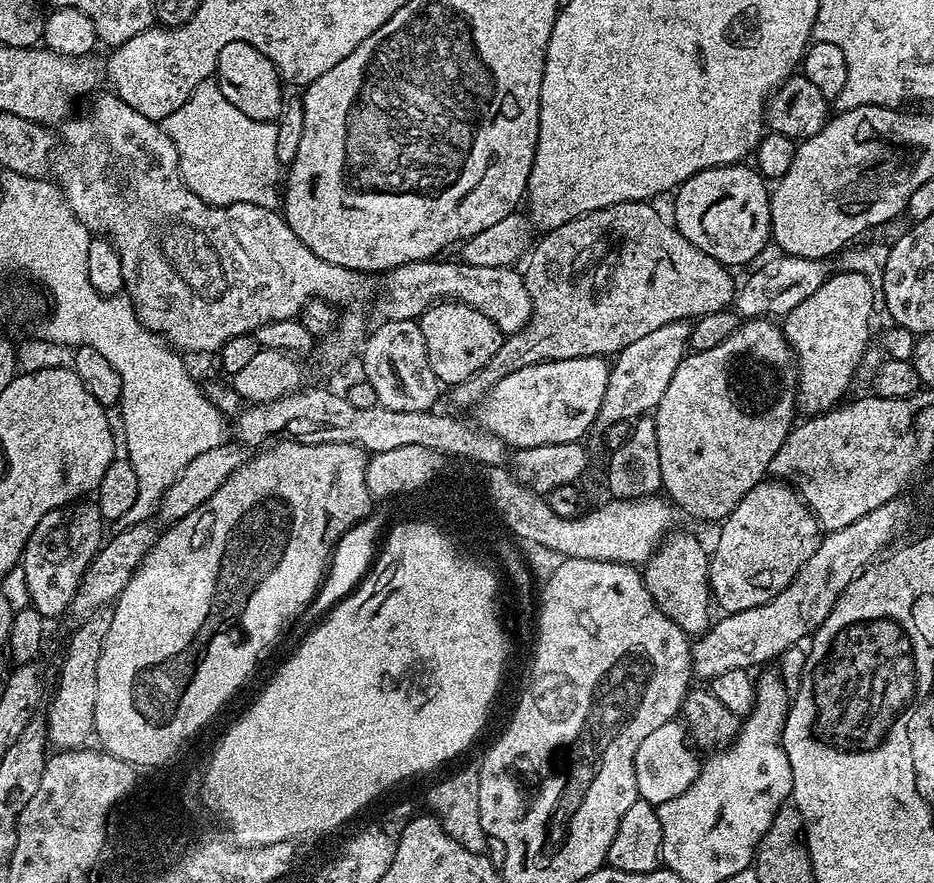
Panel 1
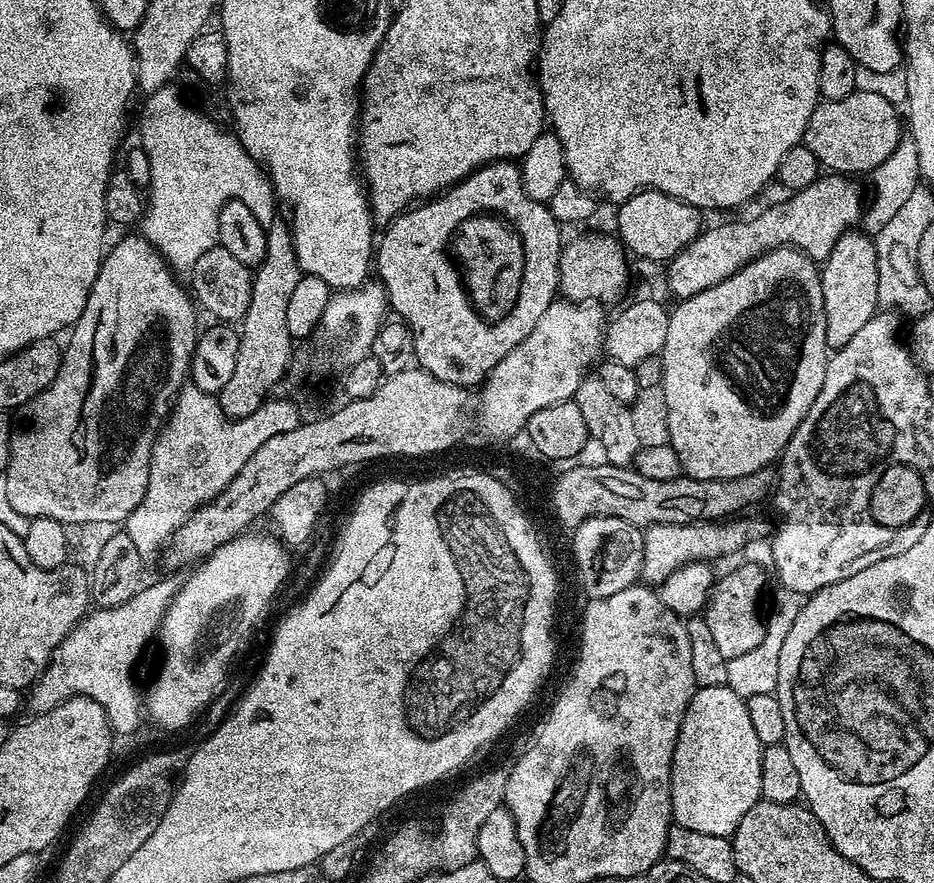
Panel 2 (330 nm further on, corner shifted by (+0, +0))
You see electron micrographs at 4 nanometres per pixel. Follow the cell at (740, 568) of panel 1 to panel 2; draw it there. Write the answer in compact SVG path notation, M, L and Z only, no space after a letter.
M743 562L733 572L728 572L724 577L717 579L707 598L707 604L702 609L702 618L706 626L710 626L710 634L714 637L715 644L722 658L736 659L742 654L749 654L764 638L765 617L760 617L760 595L764 592L764 572L759 563Z

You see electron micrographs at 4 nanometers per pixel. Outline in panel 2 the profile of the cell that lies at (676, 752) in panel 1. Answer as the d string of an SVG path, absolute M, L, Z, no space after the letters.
M697 687L688 709L684 711L682 726L674 746L672 759L672 818L679 827L698 830L698 834L731 837L738 822L746 818L746 810L760 799L762 790L762 754L758 734L750 723L748 701L735 687Z

